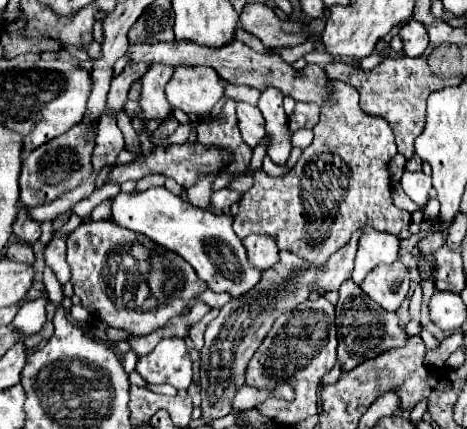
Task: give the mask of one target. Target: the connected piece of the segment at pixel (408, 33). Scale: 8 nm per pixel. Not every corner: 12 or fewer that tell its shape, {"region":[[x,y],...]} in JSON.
{"region":[[414,18],[398,30],[404,52],[420,56],[428,46],[424,24]]}

